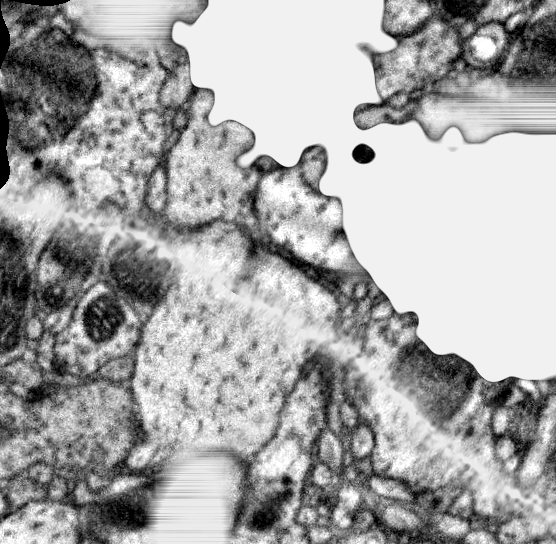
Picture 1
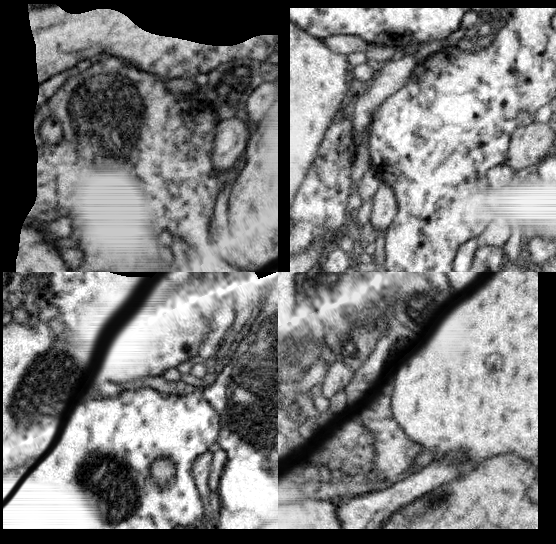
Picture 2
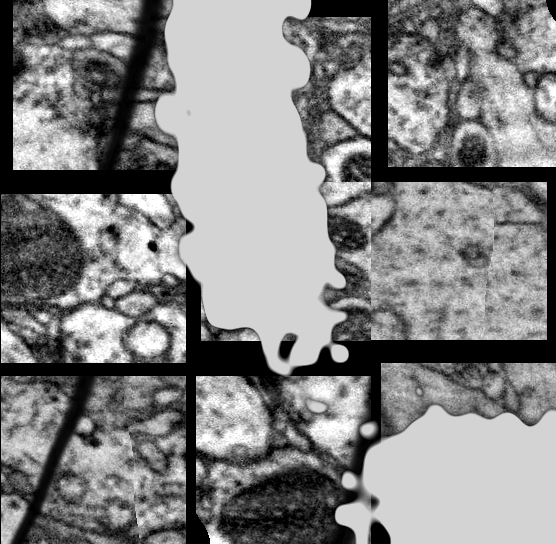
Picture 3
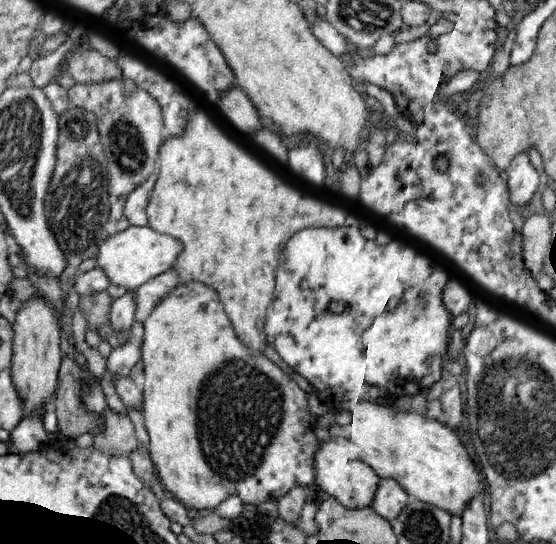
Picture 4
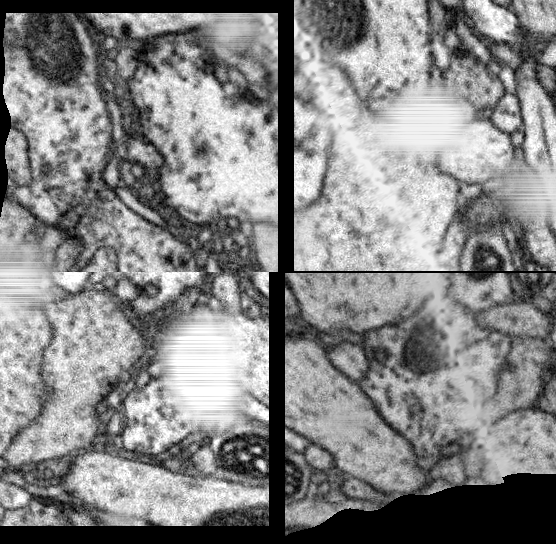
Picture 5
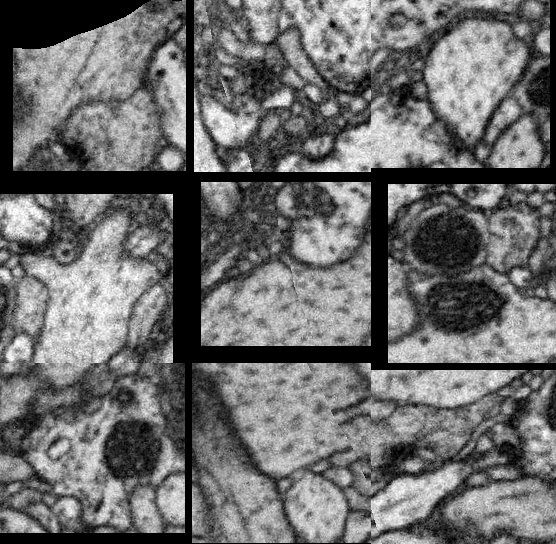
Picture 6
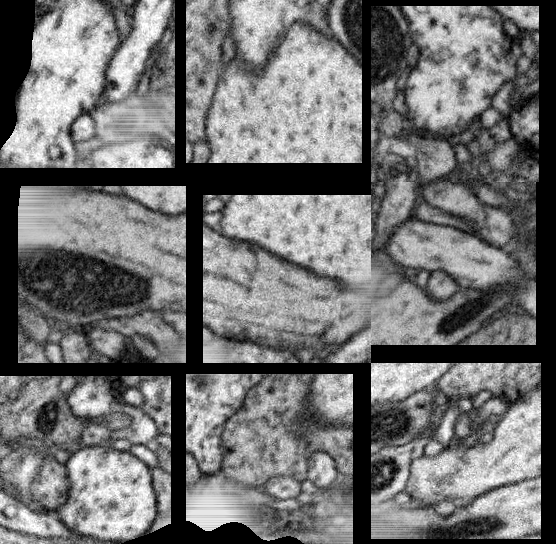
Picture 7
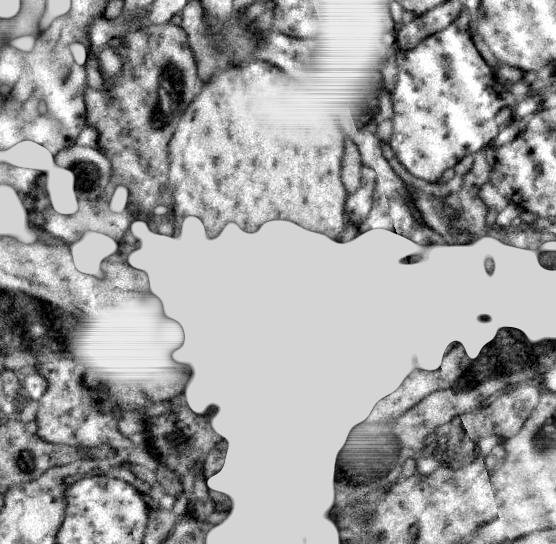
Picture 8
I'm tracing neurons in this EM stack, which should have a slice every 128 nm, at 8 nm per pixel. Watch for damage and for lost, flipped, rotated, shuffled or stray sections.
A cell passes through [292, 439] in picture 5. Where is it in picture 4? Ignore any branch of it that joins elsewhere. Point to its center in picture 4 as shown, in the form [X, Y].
[430, 77]

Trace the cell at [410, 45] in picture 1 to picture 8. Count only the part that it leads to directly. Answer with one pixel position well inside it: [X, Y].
[526, 18]

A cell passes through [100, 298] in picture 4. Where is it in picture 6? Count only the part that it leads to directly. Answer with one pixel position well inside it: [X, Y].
[371, 446]

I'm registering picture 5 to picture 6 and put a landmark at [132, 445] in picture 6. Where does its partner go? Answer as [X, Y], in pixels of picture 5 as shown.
[433, 346]

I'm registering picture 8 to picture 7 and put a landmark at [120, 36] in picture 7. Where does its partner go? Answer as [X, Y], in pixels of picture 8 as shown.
[83, 93]

